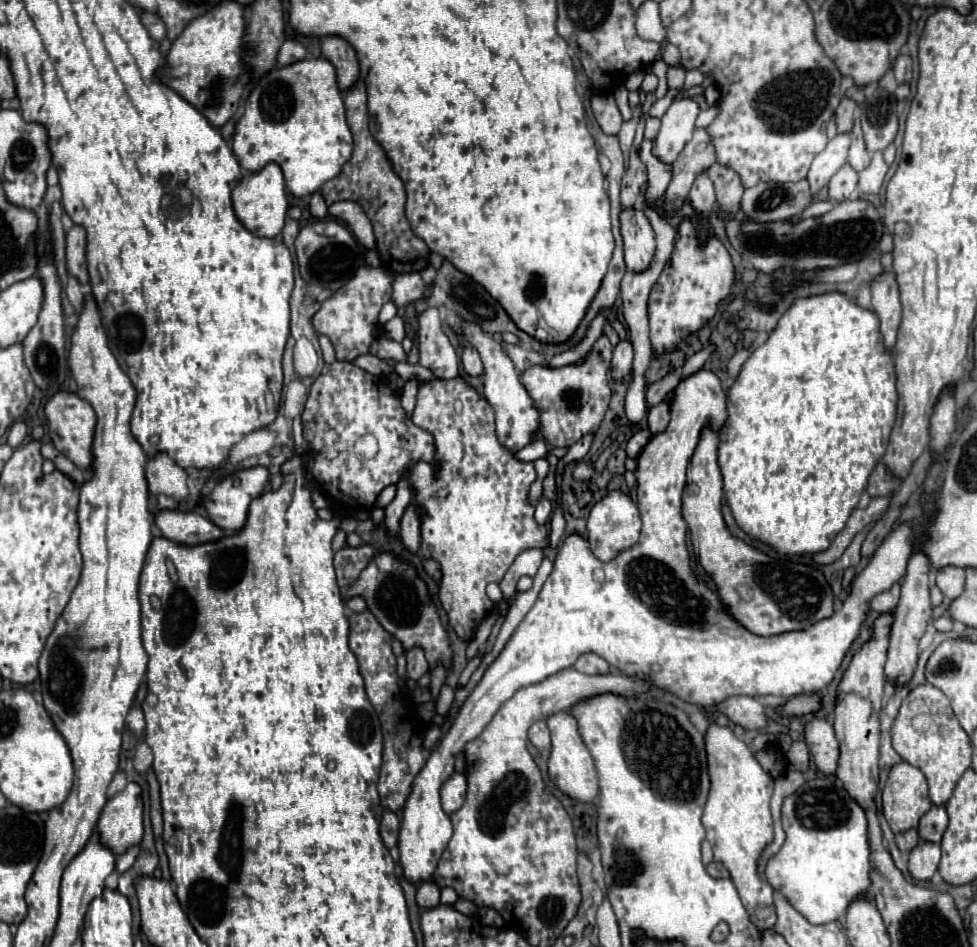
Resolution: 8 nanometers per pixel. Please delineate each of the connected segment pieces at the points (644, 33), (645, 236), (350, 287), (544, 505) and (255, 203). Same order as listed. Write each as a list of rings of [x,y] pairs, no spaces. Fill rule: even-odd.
[[[645,2],[637,10],[637,34],[643,40],[653,40],[653,42],[659,42],[659,44],[665,42],[667,28],[661,22],[657,2]]]
[[[639,208],[621,210],[621,234],[625,242],[625,264],[631,272],[641,272],[649,266],[655,252],[653,228]]]
[[[361,266],[359,272],[343,288],[339,288],[329,300],[321,304],[321,310],[313,318],[313,326],[319,334],[329,336],[335,346],[337,360],[351,362],[355,356],[365,354],[369,344],[379,336],[381,326],[377,322],[377,314],[381,306],[391,298],[391,284],[393,278],[383,268]]]
[[[541,496],[541,500],[537,502],[537,508],[535,508],[535,520],[539,524],[545,524],[549,520],[549,514],[551,514],[551,502],[547,496]]]
[[[267,164],[263,170],[255,174],[247,174],[233,192],[233,208],[241,224],[249,232],[255,232],[257,236],[265,236],[265,238],[275,238],[283,230],[287,210],[289,210],[289,200],[285,194],[281,168],[277,164]]]

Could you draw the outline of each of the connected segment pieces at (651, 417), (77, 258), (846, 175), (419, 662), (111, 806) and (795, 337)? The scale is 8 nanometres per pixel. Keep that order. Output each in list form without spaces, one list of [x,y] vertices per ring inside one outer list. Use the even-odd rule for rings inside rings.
[[[661,402],[661,404],[653,406],[647,414],[647,424],[649,424],[651,434],[663,432],[663,428],[667,428],[667,424],[669,424],[669,404]]]
[[[73,226],[67,234],[67,272],[81,284],[89,282],[85,262],[85,230],[79,226]]]
[[[851,164],[841,166],[839,172],[829,182],[829,198],[835,202],[843,202],[851,198],[851,194],[857,190],[857,180],[859,180],[859,172]]]
[[[413,646],[411,650],[407,650],[407,676],[417,682],[425,672],[429,672],[429,662],[425,658],[425,652],[423,648]]]
[[[129,782],[123,792],[113,796],[101,814],[97,824],[99,840],[115,856],[125,854],[131,846],[137,846],[143,838],[143,802],[141,788]]]
[[[825,292],[819,296],[797,298],[781,316],[779,324],[771,332],[769,340],[759,346],[743,364],[733,388],[727,394],[727,422],[719,432],[719,466],[723,472],[723,490],[727,504],[739,528],[743,528],[751,538],[757,538],[777,552],[783,554],[815,554],[829,548],[833,538],[843,530],[849,514],[857,508],[857,502],[867,486],[867,478],[875,464],[887,450],[891,430],[897,418],[897,374],[893,354],[885,348],[883,336],[879,332],[879,318],[873,310],[865,310],[855,304],[843,292]]]

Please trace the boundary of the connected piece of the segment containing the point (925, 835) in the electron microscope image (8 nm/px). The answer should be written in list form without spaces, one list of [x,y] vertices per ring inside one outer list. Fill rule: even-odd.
[[[933,806],[919,822],[919,838],[927,842],[939,844],[943,838],[943,832],[947,828],[947,812],[943,806]]]

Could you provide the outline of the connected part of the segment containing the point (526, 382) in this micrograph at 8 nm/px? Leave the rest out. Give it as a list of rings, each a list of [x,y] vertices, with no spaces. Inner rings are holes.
[[[601,336],[581,366],[571,364],[571,366],[551,370],[539,364],[539,366],[527,368],[521,374],[521,382],[525,390],[531,394],[531,398],[535,400],[535,406],[541,412],[543,438],[551,446],[569,448],[573,442],[581,440],[583,436],[595,434],[599,430],[599,424],[603,422],[603,416],[611,400],[611,390],[607,382],[611,352],[613,352],[613,346],[609,344],[609,338]]]

